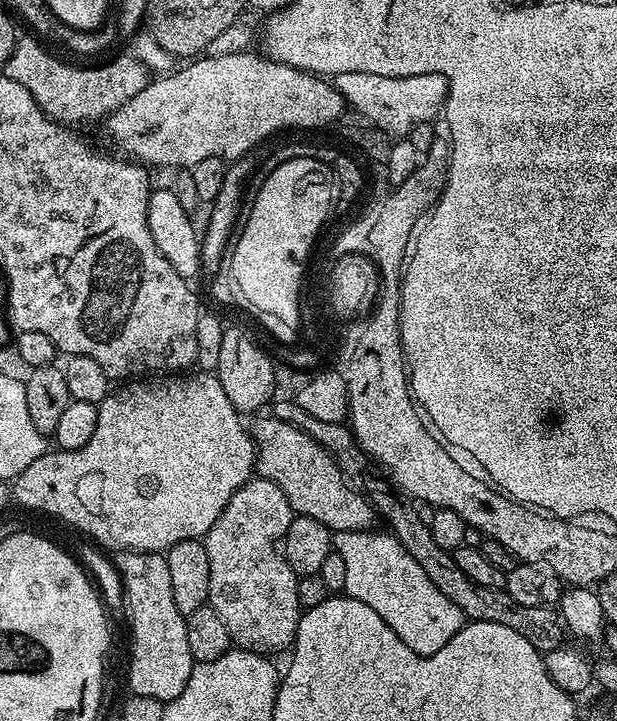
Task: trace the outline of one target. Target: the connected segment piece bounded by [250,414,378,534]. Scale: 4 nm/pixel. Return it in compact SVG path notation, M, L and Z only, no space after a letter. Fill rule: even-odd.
M268 414L265 420L251 425L250 435L256 446L255 475L261 480L274 482L286 494L293 513L298 516L318 518L322 526L337 532L366 532L377 523L376 509L363 491L348 483L335 456L328 453L317 440L285 420Z

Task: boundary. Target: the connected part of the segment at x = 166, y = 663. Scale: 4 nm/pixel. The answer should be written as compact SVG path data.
M122 552L115 557L115 568L123 584L123 603L132 623L132 661L128 664L131 695L158 698L165 702L178 698L190 679L194 661L187 638L186 618L174 606L174 590L170 587L170 566L167 555L159 552Z

